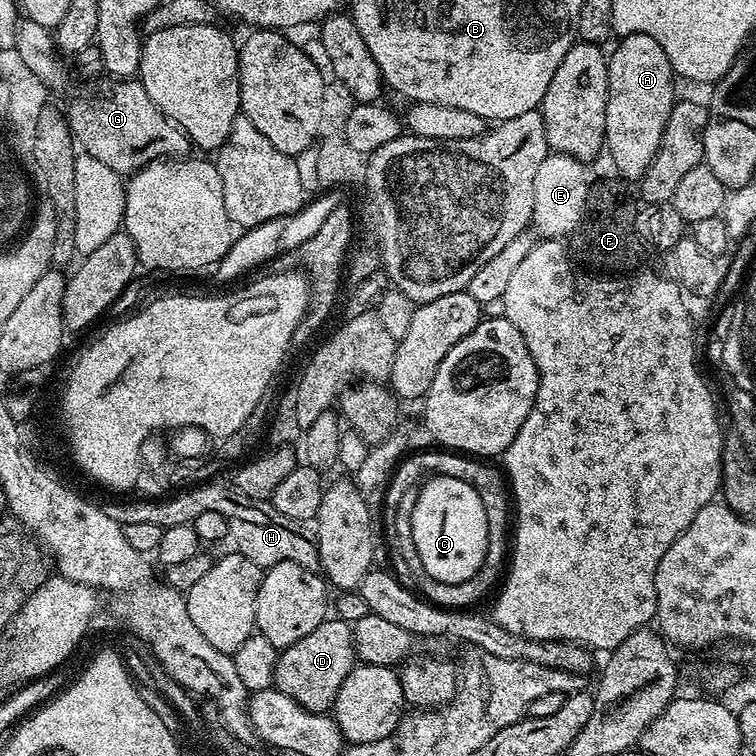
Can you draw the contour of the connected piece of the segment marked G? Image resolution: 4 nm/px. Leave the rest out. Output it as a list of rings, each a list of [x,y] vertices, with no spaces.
[[[135,79],[115,81],[112,89],[104,96],[86,96],[73,102],[72,109],[67,109],[66,115],[72,125],[73,137],[87,155],[98,158],[110,170],[120,173],[121,177],[131,177],[133,172],[139,172],[155,160],[169,158],[184,158],[189,155],[190,141],[183,130],[154,106],[153,100],[140,82]]]

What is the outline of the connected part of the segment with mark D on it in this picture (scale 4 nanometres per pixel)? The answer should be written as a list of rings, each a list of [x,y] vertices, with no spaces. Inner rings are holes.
[[[325,618],[318,630],[306,634],[306,638],[298,638],[294,646],[283,649],[276,657],[273,685],[279,692],[294,698],[298,706],[311,712],[331,713],[332,703],[338,698],[338,690],[342,690],[342,682],[357,667],[358,657],[352,624],[339,618]]]

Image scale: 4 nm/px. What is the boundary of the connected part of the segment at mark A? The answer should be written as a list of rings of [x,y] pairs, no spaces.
[[[652,36],[623,37],[608,56],[608,101],[606,102],[606,150],[613,154],[619,175],[636,182],[644,176],[662,142],[666,118],[678,99],[677,81],[666,50]]]

